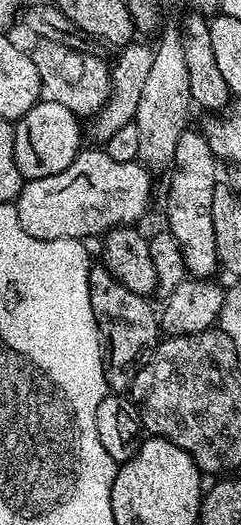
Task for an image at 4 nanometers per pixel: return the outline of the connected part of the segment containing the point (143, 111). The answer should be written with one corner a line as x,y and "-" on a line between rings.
165,24
158,40
160,46
155,46
150,75
146,75
146,83
142,86
142,99
138,99
138,111
134,118
139,136
139,164
152,171
157,171
156,169
162,168
163,165
171,166
178,139
190,125
188,105
190,106
192,101
190,79
186,75
184,39
180,36
179,28
175,24

